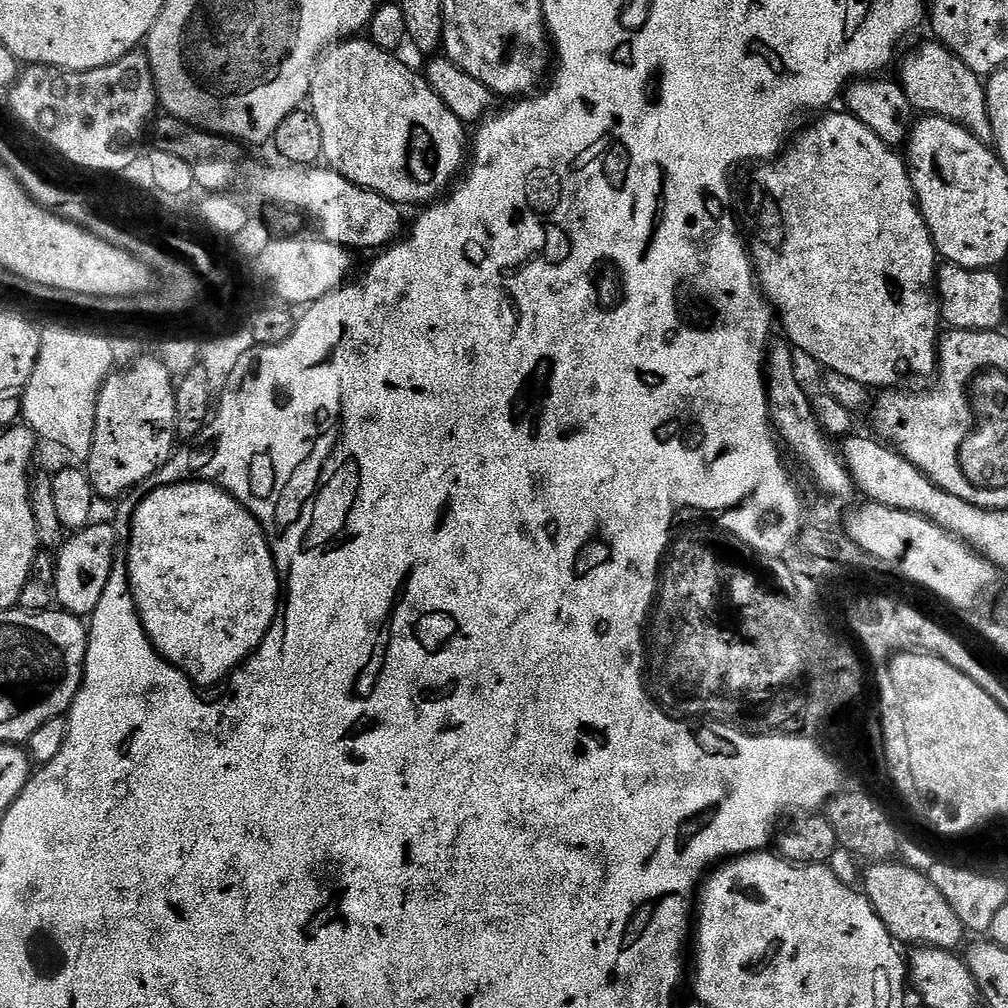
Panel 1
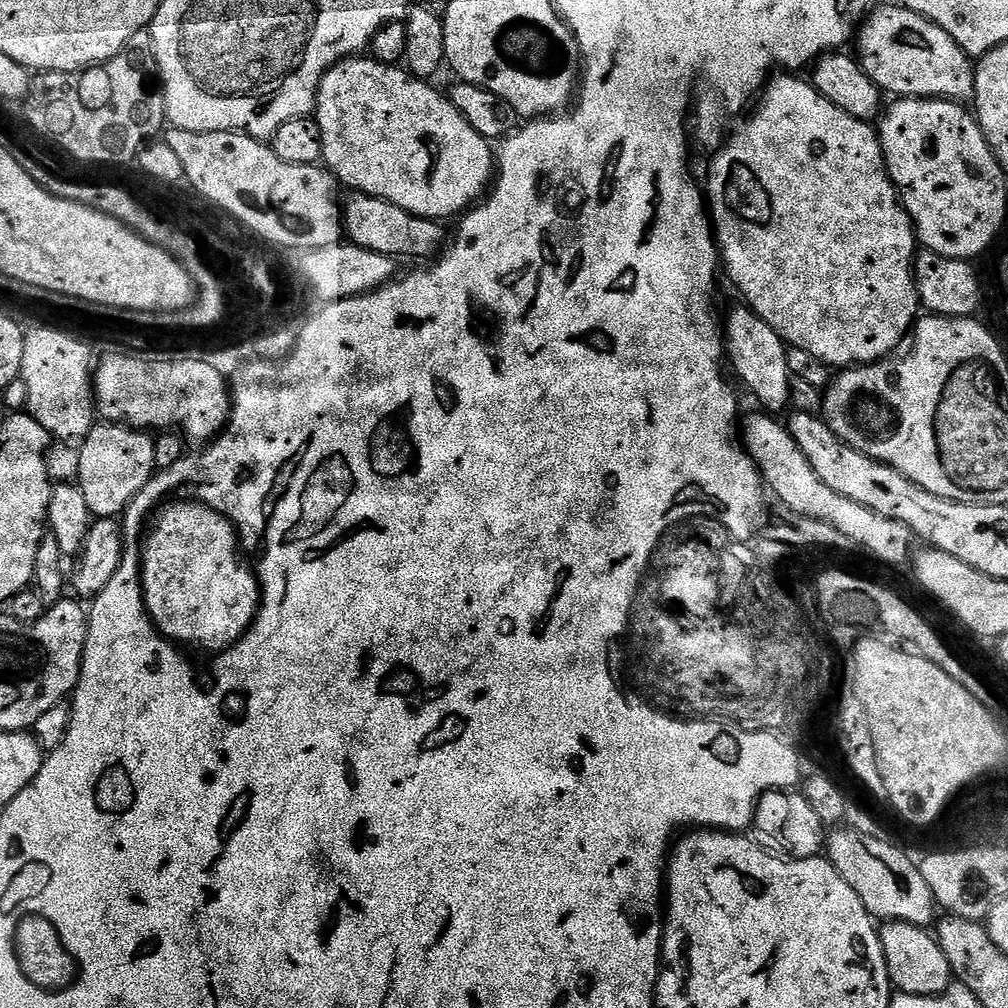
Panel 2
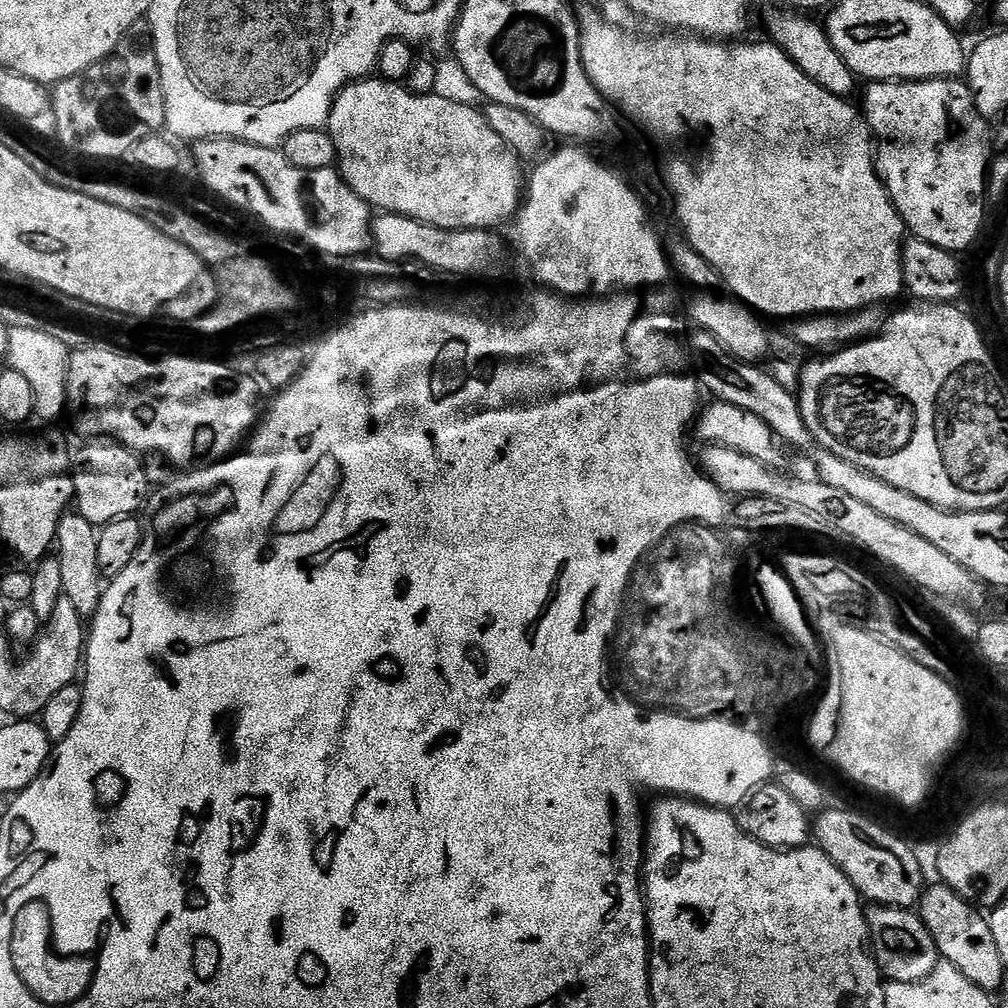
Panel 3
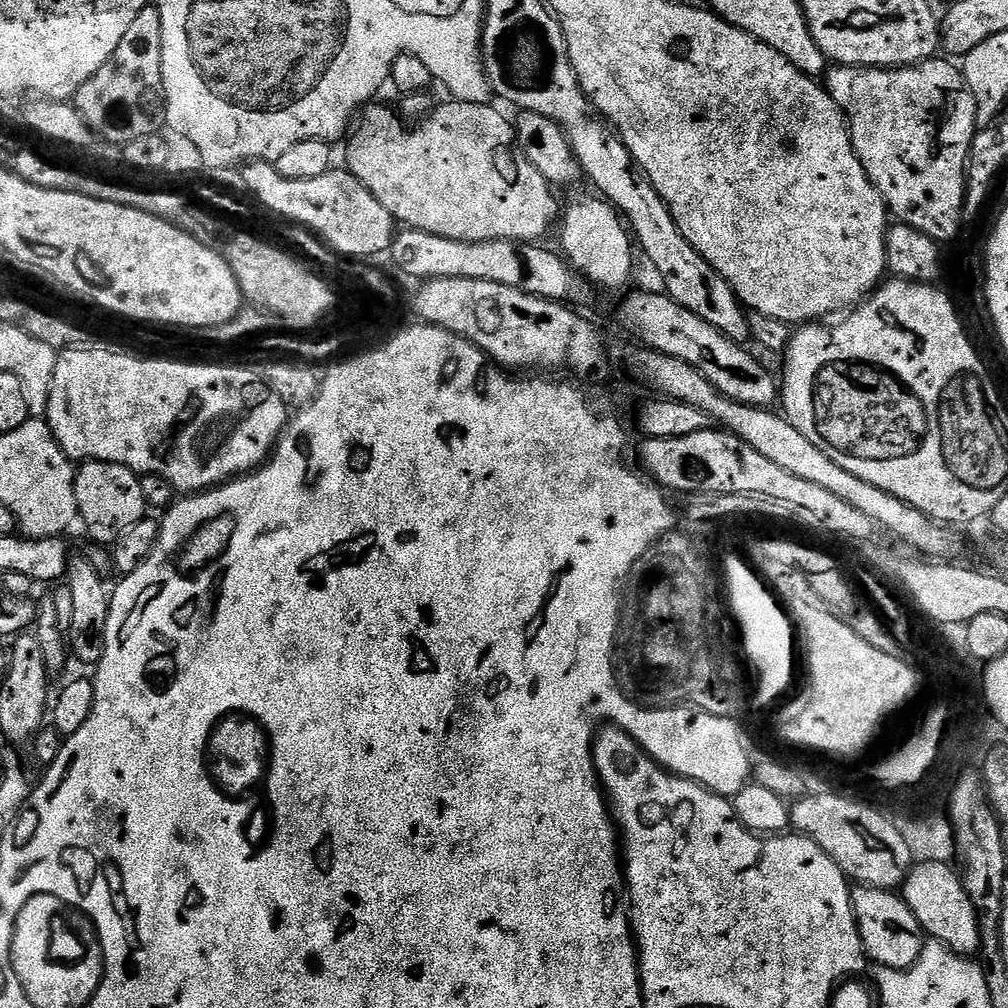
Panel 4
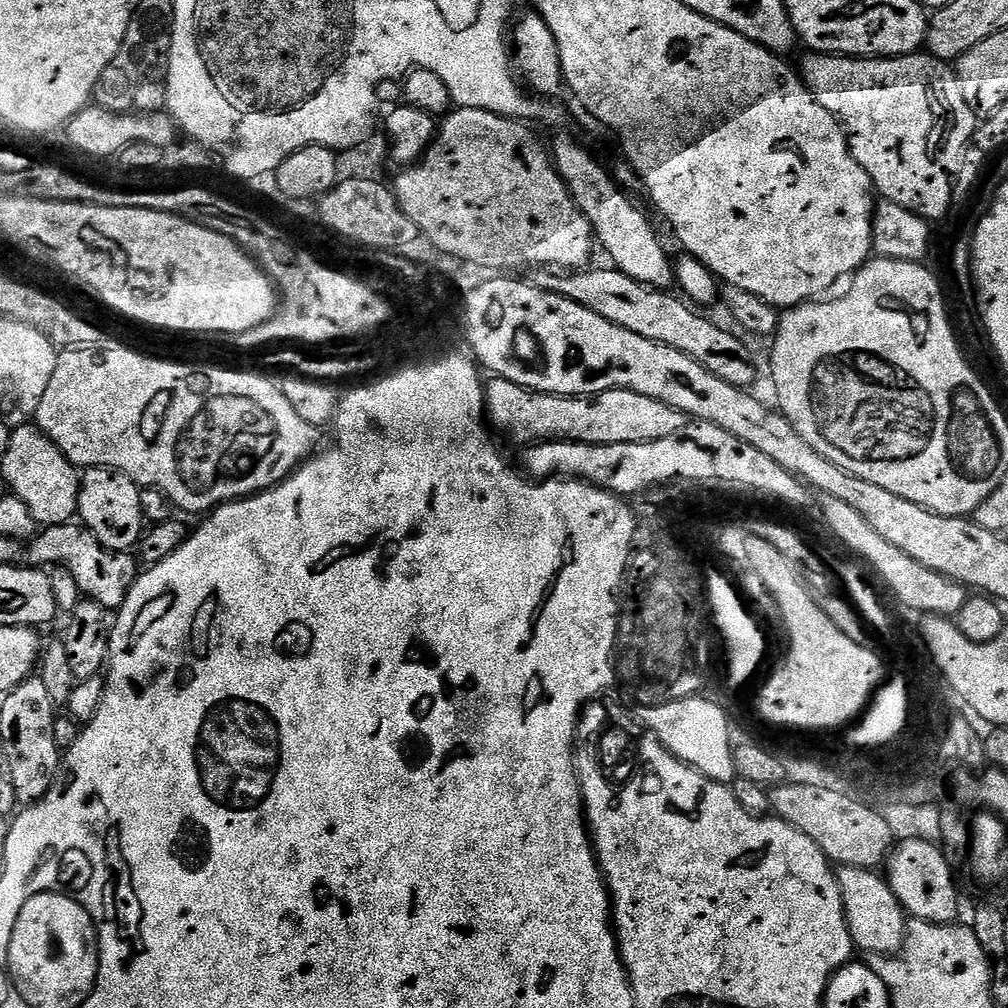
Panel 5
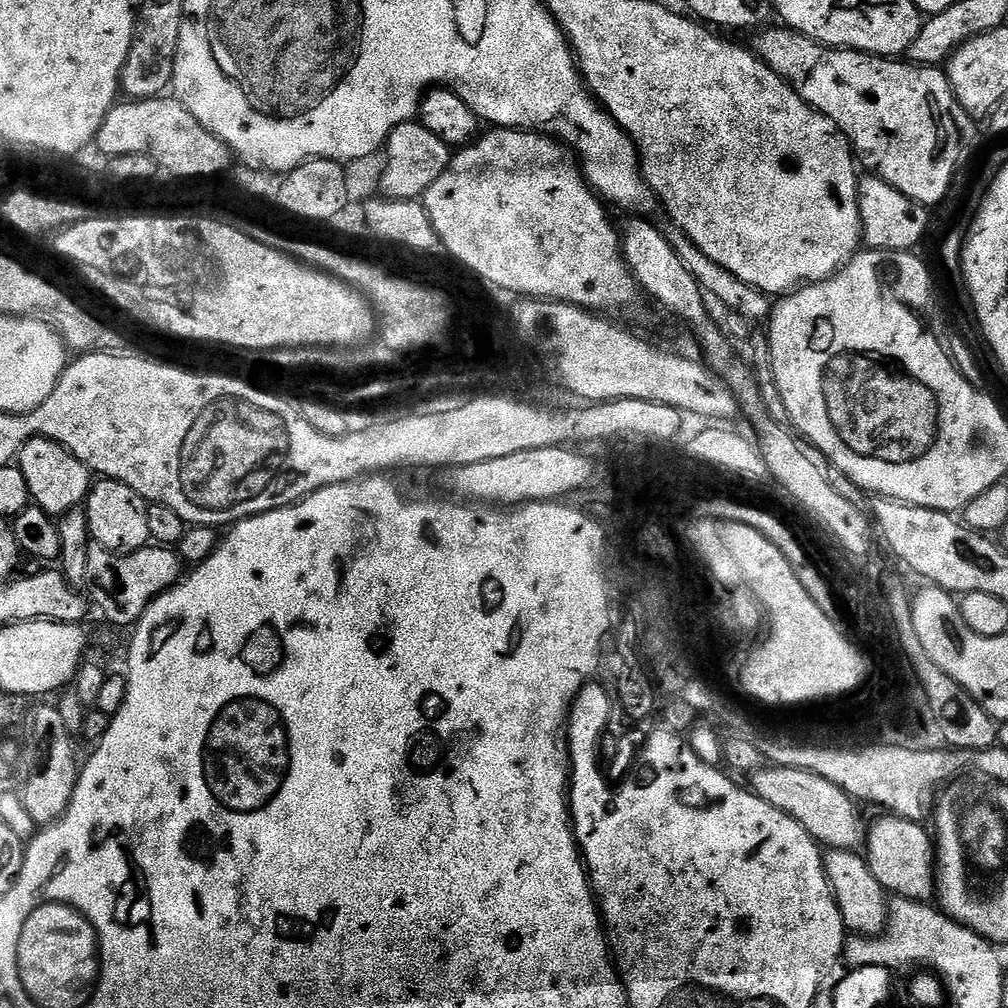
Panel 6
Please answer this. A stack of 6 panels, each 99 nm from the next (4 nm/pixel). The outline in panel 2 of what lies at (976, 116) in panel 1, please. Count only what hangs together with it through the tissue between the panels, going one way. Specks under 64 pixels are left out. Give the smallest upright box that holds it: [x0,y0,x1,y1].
[854,6,976,102]

